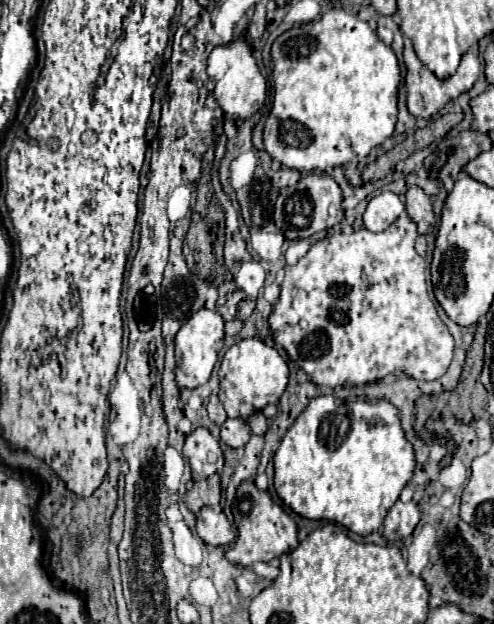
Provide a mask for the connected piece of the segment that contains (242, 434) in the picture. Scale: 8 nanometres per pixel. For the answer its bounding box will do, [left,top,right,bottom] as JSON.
[220,418,250,448]

